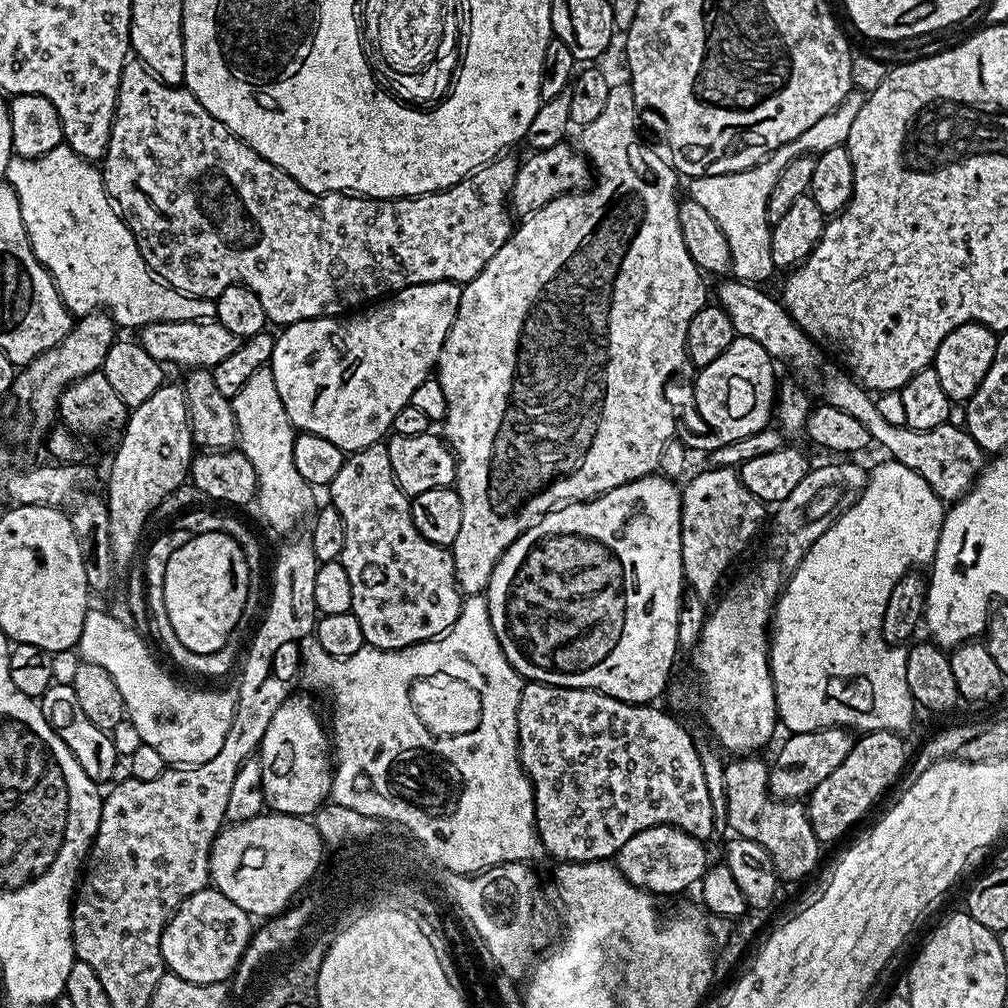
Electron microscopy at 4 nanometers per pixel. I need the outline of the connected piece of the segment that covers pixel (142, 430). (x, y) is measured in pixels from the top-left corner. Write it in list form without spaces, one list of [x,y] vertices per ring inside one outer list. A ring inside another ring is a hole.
[[[179,383],[161,384],[142,406],[129,411],[118,439],[120,445],[112,456],[112,469],[108,472],[106,503],[110,518],[110,550],[116,564],[123,566],[131,562],[140,544],[144,523],[151,518],[152,511],[189,479],[194,445],[183,387]]]

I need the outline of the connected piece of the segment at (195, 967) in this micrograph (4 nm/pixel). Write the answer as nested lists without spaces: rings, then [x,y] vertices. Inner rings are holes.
[[[209,886],[198,890],[194,894],[190,894],[186,899],[182,901],[180,905],[176,907],[172,917],[168,920],[168,925],[162,930],[162,938],[160,939],[160,949],[162,950],[162,958],[164,959],[164,967],[171,975],[182,978],[186,982],[194,982],[195,984],[223,984],[231,981],[233,972],[235,972],[237,966],[240,965],[240,960],[243,957],[244,951],[247,950],[248,944],[252,940],[254,933],[254,920],[249,916],[247,912],[242,910],[242,906],[234,906],[234,902],[230,902],[230,898],[226,898],[226,894],[219,892],[215,886]]]

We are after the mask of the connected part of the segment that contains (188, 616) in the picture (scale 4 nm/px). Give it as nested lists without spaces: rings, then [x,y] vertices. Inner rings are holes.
[[[204,533],[191,536],[180,550],[170,555],[166,563],[165,589],[168,597],[165,598],[167,617],[171,624],[176,624],[176,632],[180,632],[180,640],[188,644],[188,648],[196,648],[196,654],[213,654],[216,644],[220,640],[227,640],[230,634],[237,631],[244,610],[249,607],[247,600],[249,557],[242,546],[234,538],[225,533]]]

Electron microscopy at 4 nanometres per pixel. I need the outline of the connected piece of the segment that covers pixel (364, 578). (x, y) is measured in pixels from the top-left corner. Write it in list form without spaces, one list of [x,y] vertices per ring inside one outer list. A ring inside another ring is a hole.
[[[383,443],[371,444],[351,453],[345,459],[342,470],[330,486],[331,507],[342,514],[346,525],[346,542],[342,546],[340,565],[350,578],[352,613],[362,626],[365,645],[387,652],[399,652],[418,642],[435,640],[449,632],[460,613],[462,593],[456,581],[454,558],[451,551],[434,542],[426,542],[414,526],[412,502],[398,486],[394,470],[390,470],[390,454]]]

